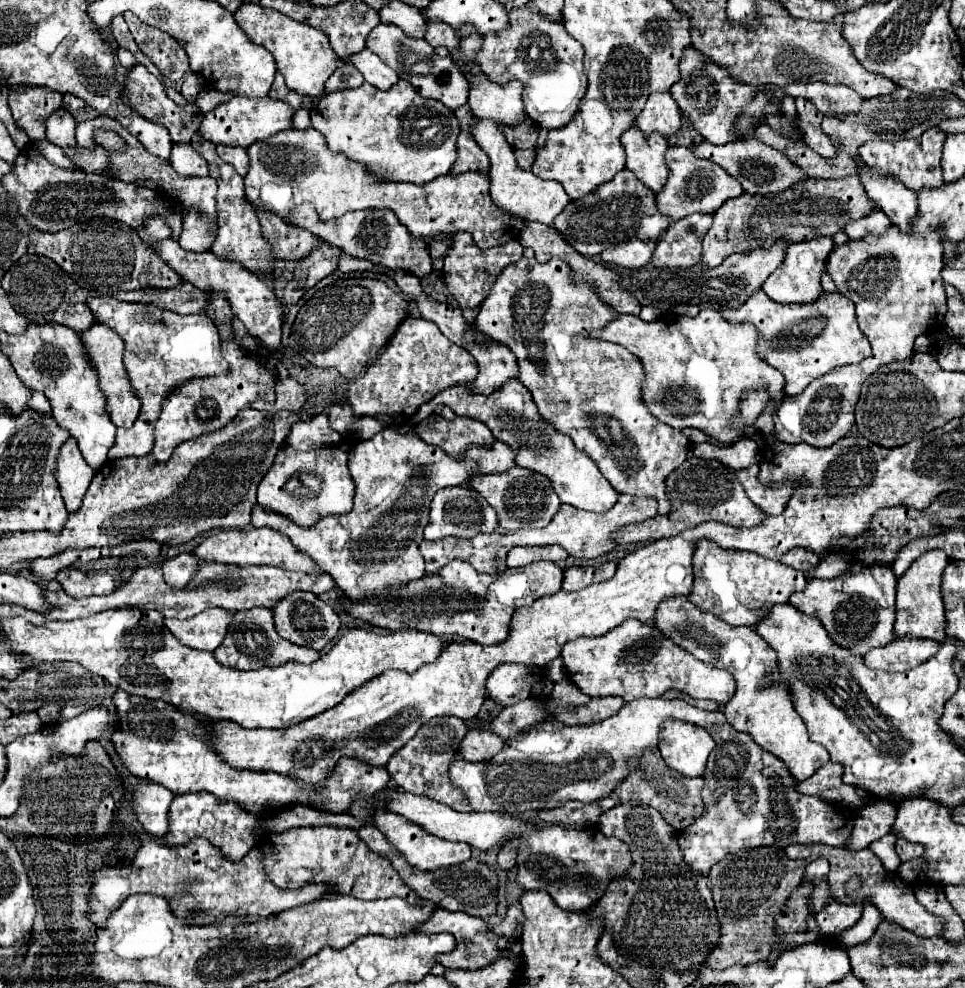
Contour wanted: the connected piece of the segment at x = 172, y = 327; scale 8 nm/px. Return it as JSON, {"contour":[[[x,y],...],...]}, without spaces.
{"contour":[[[110,296],[88,298],[98,324],[104,324],[120,334],[124,340],[124,368],[130,378],[130,386],[142,402],[142,410],[132,428],[117,428],[116,442],[108,452],[110,460],[124,456],[146,456],[154,446],[154,420],[160,414],[160,406],[174,386],[190,378],[208,378],[220,372],[228,372],[228,362],[220,352],[220,336],[216,324],[206,314],[180,316],[170,310],[162,310],[154,304],[128,304]]]}

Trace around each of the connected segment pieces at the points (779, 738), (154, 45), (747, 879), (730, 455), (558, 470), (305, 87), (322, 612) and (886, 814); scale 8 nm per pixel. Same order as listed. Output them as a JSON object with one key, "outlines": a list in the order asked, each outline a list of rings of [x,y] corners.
{"outlines":[[[[668,598],[666,602],[662,602],[654,616],[654,628],[658,628],[676,646],[694,654],[698,660],[732,674],[732,678],[736,680],[736,694],[724,706],[726,722],[740,732],[748,732],[754,742],[766,752],[776,754],[796,780],[810,778],[830,760],[828,752],[808,738],[806,726],[794,710],[790,692],[784,686],[758,690],[762,678],[776,666],[776,652],[764,642],[762,636],[756,634],[754,628],[730,626],[710,612],[700,612],[694,604],[688,602],[688,598]]],[[[124,12],[124,18],[134,36],[134,42],[156,64],[160,74],[170,82],[182,80],[190,70],[184,48],[170,34],[144,24],[140,18],[136,18],[136,14]]],[[[760,846],[728,854],[722,862],[714,864],[708,880],[712,884],[712,898],[722,930],[718,946],[708,954],[704,966],[724,970],[734,964],[754,964],[766,960],[774,942],[778,940],[774,918],[784,908],[788,896],[798,888],[808,864],[798,864],[786,858],[778,846]]],[[[740,438],[734,442],[734,446],[718,444],[718,442],[704,442],[704,444],[692,444],[694,456],[700,458],[716,458],[728,468],[744,470],[756,462],[760,462],[760,448],[754,440]]],[[[510,380],[504,388],[496,390],[490,396],[472,394],[462,384],[450,386],[420,408],[422,416],[424,414],[428,416],[438,404],[450,406],[456,412],[456,416],[474,418],[486,424],[498,442],[504,442],[514,450],[516,466],[544,474],[552,482],[560,502],[582,510],[606,512],[618,500],[618,492],[610,486],[610,482],[606,482],[594,460],[590,460],[588,454],[582,454],[582,450],[578,452],[574,442],[570,442],[570,438],[558,434],[558,430],[554,430],[548,422],[542,422],[530,392],[526,390],[526,386],[520,384],[520,380]]],[[[254,2],[244,4],[234,14],[234,20],[238,22],[238,26],[244,30],[244,34],[252,42],[264,46],[274,56],[276,68],[286,78],[286,86],[290,90],[294,90],[302,96],[320,96],[324,92],[326,80],[338,68],[338,56],[330,48],[328,36],[322,30],[296,22],[296,20],[290,20],[288,16],[284,16],[276,10],[262,8]]],[[[292,592],[284,600],[280,600],[274,606],[274,622],[276,622],[278,634],[284,640],[294,642],[298,646],[314,648],[318,652],[322,652],[322,648],[328,642],[332,642],[332,638],[340,630],[340,618],[338,618],[338,614],[326,602],[322,602],[316,594],[312,594],[312,592]]],[[[872,802],[864,806],[858,812],[850,842],[846,842],[844,848],[848,850],[868,848],[870,842],[876,842],[878,838],[890,832],[894,818],[896,818],[896,808],[890,802]]]]}

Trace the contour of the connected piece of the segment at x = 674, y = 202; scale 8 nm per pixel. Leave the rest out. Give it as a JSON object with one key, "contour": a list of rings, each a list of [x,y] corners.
{"contour":[[[670,146],[666,150],[666,164],[670,168],[670,174],[668,174],[664,190],[656,192],[656,206],[664,216],[674,218],[674,222],[694,212],[712,214],[726,200],[738,198],[742,194],[742,186],[736,182],[736,178],[726,174],[726,170],[722,170],[714,162],[696,158],[692,150],[686,146]]]}

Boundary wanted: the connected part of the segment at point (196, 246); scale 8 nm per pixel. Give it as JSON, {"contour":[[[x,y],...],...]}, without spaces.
{"contour":[[[182,210],[180,246],[192,252],[208,252],[210,244],[214,244],[214,234],[210,234],[206,226],[210,226],[210,222],[206,222],[198,210]]]}

